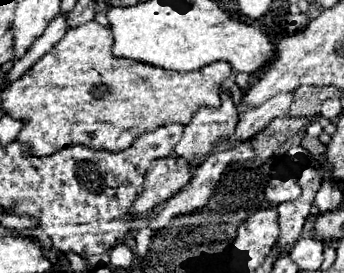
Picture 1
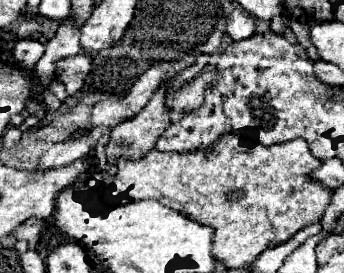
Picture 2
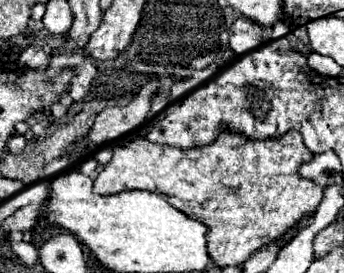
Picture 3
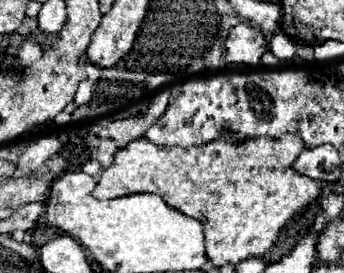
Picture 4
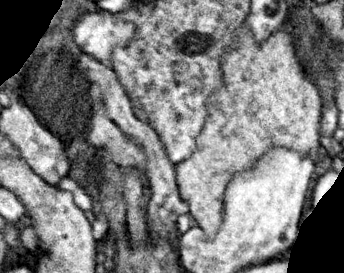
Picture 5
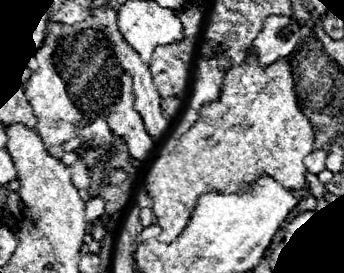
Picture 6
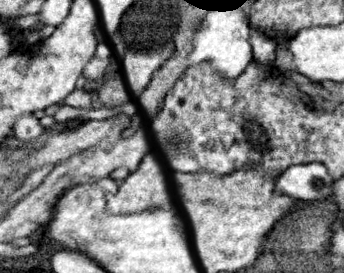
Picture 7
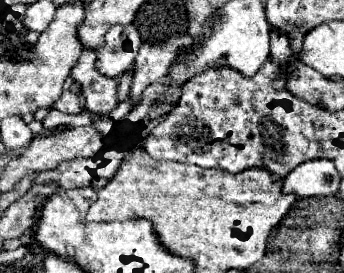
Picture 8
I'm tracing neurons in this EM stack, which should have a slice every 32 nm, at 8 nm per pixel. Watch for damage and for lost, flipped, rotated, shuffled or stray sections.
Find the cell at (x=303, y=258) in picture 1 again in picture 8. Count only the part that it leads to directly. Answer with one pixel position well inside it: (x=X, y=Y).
(x=38, y=17)

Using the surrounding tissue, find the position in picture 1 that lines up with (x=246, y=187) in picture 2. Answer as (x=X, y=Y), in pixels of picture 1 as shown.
(x=91, y=98)

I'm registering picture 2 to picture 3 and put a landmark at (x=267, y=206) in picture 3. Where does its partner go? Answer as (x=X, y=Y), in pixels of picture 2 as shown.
(x=270, y=212)

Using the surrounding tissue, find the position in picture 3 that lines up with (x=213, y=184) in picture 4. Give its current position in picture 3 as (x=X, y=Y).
(x=214, y=190)

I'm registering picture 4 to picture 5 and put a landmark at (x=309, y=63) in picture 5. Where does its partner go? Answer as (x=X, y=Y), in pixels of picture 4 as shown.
(x=289, y=230)

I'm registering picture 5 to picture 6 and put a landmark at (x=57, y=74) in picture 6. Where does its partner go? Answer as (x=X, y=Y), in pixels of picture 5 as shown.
(x=26, y=104)

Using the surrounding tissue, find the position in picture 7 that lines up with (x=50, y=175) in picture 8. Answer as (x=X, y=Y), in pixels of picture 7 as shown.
(x=65, y=170)

